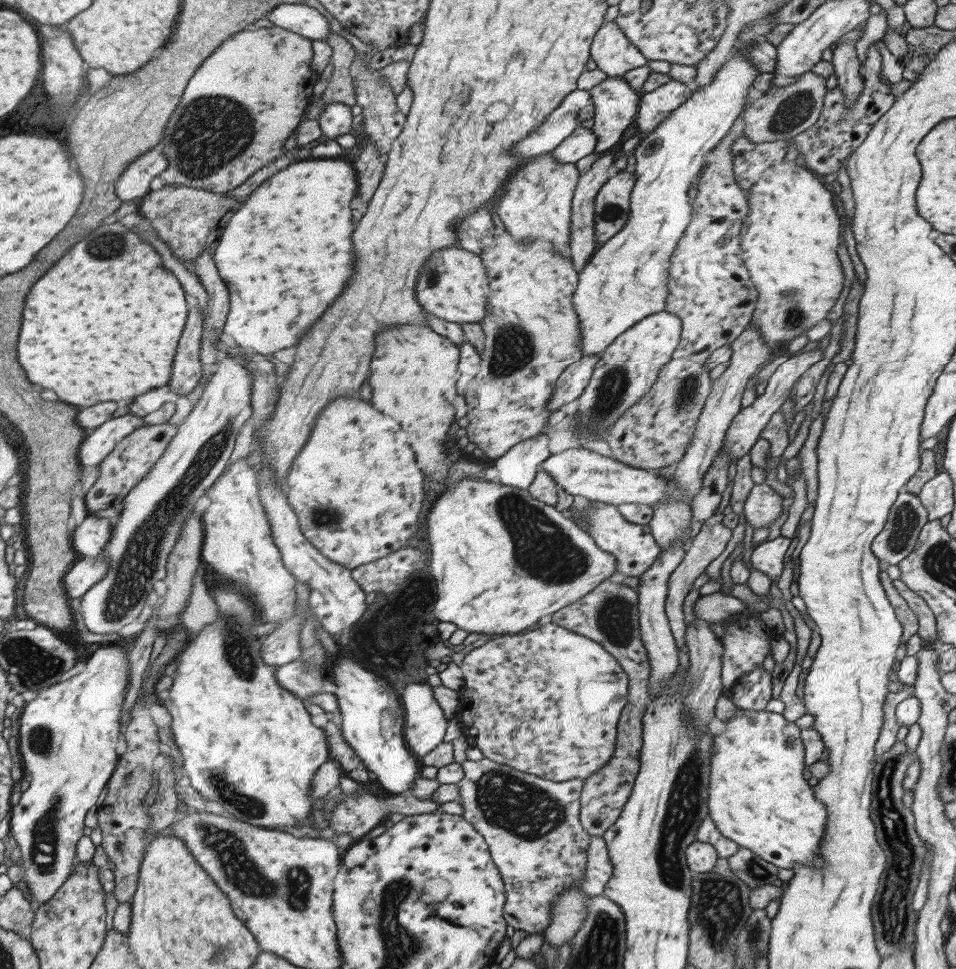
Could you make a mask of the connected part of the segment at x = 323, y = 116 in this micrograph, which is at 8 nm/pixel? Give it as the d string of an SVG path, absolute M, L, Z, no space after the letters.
M321 100L316 104L324 107L324 111L319 114L317 121L323 134L328 139L335 139L340 134L353 132L351 126L354 116L352 115L351 107L337 102L322 103Z

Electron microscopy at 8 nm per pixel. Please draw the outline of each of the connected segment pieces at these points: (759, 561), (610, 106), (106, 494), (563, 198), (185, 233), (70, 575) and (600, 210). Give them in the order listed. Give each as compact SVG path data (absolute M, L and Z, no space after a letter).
M782 535L760 543L756 549L749 552L749 563L753 568L767 574L772 580L779 578L782 574L784 554L788 552L791 538Z
M610 76L589 90L594 104L594 124L590 128L598 135L594 154L603 153L618 144L626 128L634 122L639 96L622 76Z
M168 423L144 425L126 436L122 442L116 443L113 451L97 464L100 475L84 496L87 511L95 514L110 507L119 507L132 487L156 464L177 432L178 426Z
M552 151L542 156L530 157L528 161L525 161L522 166L516 169L506 182L506 192L503 192L502 198L499 200L499 206L497 208L498 218L504 223L506 230L515 238L524 241L525 243L538 242L540 239L550 241L561 253L570 253L570 227L571 227L571 202L573 194L575 193L581 173L576 167L576 163L561 163L555 156L552 156Z
M164 185L156 191L151 191L143 197L140 204L140 214L158 230L160 238L168 243L173 253L184 262L187 259L195 260L202 251L214 250L218 244L218 234L221 234L225 224L232 216L232 208L240 208L242 202L236 197L226 197L226 192L216 194L202 188L184 185Z
M100 555L97 558L86 557L73 564L64 575L63 585L70 600L80 598L86 591L96 584L107 572L107 560Z
M614 171L595 196L595 240L599 246L624 228L636 181L634 171Z

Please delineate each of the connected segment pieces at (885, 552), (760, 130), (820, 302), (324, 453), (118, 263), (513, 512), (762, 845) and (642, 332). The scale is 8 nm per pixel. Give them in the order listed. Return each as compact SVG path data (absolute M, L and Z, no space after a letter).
M899 494L882 532L872 541L871 549L876 558L885 566L903 561L914 550L919 532L927 521L927 510L918 496Z
M805 72L788 86L772 86L770 89L749 104L742 112L745 128L743 135L754 144L791 140L810 128L818 119L827 93L826 81L821 75Z
M780 161L764 170L746 194L748 216L747 227L741 238L741 257L759 294L751 322L757 324L761 339L768 344L787 344L797 336L806 334L828 316L842 292L844 272L836 253L840 244L842 218L834 208L832 193L822 176L806 166Z
M359 396L336 398L320 411L308 440L292 461L284 485L302 534L326 558L350 570L396 552L420 526L424 475L408 446L408 436L398 422Z
M117 221L110 225L102 223L98 230L94 230L90 236L86 236L82 242L74 244L70 248L70 252L32 286L32 290L26 298L26 304L24 304L24 318L22 318L20 342L18 342L18 360L20 360L30 382L34 382L46 390L52 388L62 402L68 402L74 406L92 406L92 404L108 402L108 400L133 402L136 397L145 394L152 388L169 385L172 376L172 360L174 360L176 346L178 346L178 340L180 340L184 324L186 324L186 316L188 316L188 304L184 298L184 290L182 290L178 278L172 272L168 272L166 268L162 268L162 258L156 254L156 250L152 246L148 246L146 242L142 242L138 238L138 234L128 230L121 222Z
M464 477L460 479L454 488L449 488L438 496L438 500L432 504L430 512L426 514L426 532L428 532L428 542L430 542L431 562L429 571L436 581L437 599L433 609L434 618L439 622L452 622L458 629L464 630L469 634L477 633L486 635L495 639L500 636L516 636L524 634L524 630L540 622L544 616L557 613L570 604L574 604L589 592L592 592L596 586L604 582L611 576L618 576L617 558L610 553L604 552L595 540L578 524L566 518L559 512L555 506L540 502L534 499L528 490L520 490L512 486L504 486L501 482L485 481L484 479L475 479L474 477Z
M738 709L737 712L725 722L726 730L721 735L716 735L713 738L713 745L711 748L711 765L709 770L708 783L708 800L707 807L709 817L714 821L716 828L720 831L722 836L726 839L733 840L733 842L742 848L748 848L753 854L774 864L778 869L790 869L792 866L810 866L810 868L818 868L820 866L820 842L824 838L824 827L826 826L827 810L823 802L815 799L813 795L813 787L808 785L808 781L804 779L805 764L805 748L801 739L801 730L794 724L786 720L782 713L774 713L766 710L746 710Z
M665 310L644 317L626 332L616 337L603 350L594 368L588 387L578 398L576 420L578 428L588 428L590 432L603 436L618 422L627 410L640 402L654 386L660 370L670 362L678 346L682 321L673 312Z

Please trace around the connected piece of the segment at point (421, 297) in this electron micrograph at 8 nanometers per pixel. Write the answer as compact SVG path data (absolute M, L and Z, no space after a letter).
M449 246L435 250L423 264L416 279L415 295L424 311L448 322L480 323L487 313L488 287L479 254Z

